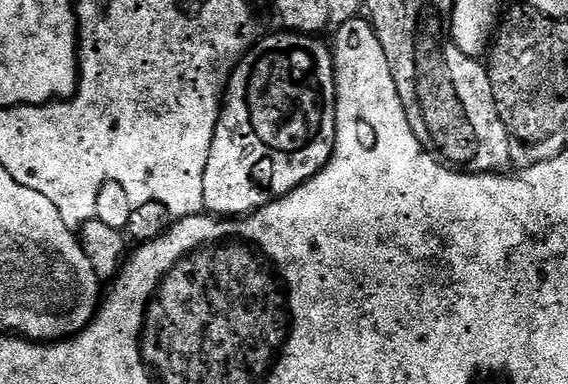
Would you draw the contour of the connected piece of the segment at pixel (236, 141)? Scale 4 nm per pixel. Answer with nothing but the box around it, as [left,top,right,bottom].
[204,31,338,218]

